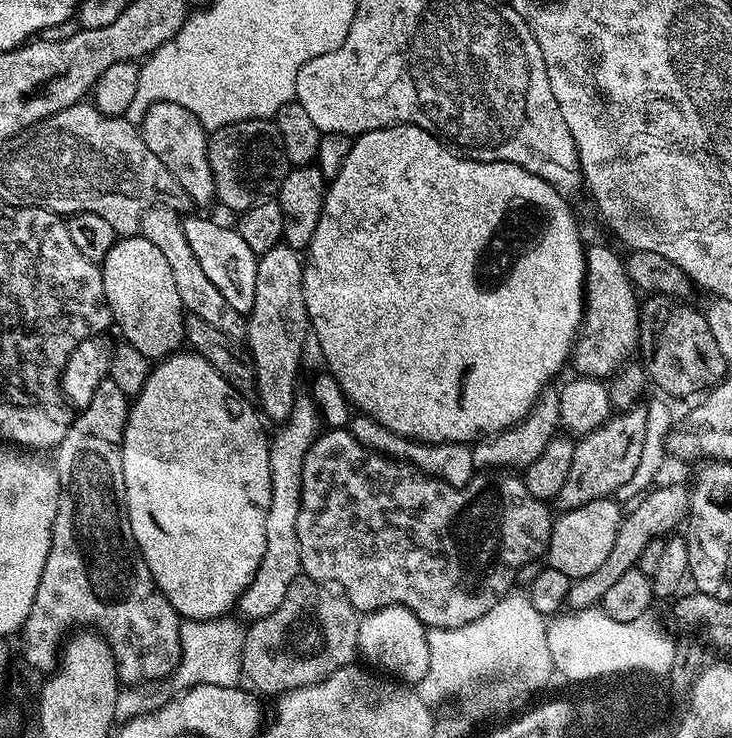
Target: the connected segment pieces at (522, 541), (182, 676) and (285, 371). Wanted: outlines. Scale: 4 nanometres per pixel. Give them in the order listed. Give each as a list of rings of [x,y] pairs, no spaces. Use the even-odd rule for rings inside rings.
[[[333,428],[317,436],[302,466],[302,502],[298,510],[300,566],[307,579],[331,582],[335,585],[354,605],[357,613],[377,612],[380,608],[397,604],[406,606],[406,610],[413,612],[427,629],[466,626],[474,622],[474,618],[482,618],[486,610],[493,608],[503,596],[513,591],[515,574],[522,566],[537,563],[547,553],[548,539],[551,537],[554,521],[553,514],[548,513],[548,508],[549,505],[545,501],[534,498],[534,494],[526,490],[523,475],[515,471],[480,470],[470,482],[466,482],[466,486],[455,488],[438,478],[427,476],[422,470],[410,464],[403,464],[401,460],[390,460],[387,456],[362,446],[362,442],[358,442],[344,428]]]
[[[227,616],[219,620],[185,620],[180,624],[180,664],[173,672],[169,681],[148,681],[144,684],[129,685],[123,687],[114,706],[115,718],[118,722],[131,720],[141,716],[144,712],[153,712],[160,708],[161,704],[168,704],[173,699],[170,685],[173,683],[177,689],[183,690],[198,684],[226,686],[227,688],[237,687],[243,679],[242,650],[244,649],[245,627],[238,626],[233,617]]]
[[[281,243],[266,254],[257,259],[258,273],[255,283],[254,306],[248,313],[246,345],[248,354],[253,365],[254,392],[257,392],[257,405],[261,413],[274,424],[281,424],[291,414],[293,406],[298,399],[296,393],[296,378],[300,368],[302,350],[308,339],[310,325],[308,322],[308,311],[305,308],[305,296],[302,290],[302,278],[304,268],[301,255],[297,249]]]

